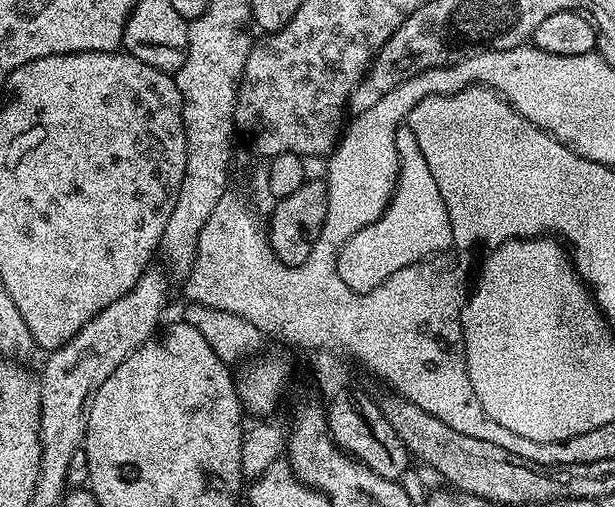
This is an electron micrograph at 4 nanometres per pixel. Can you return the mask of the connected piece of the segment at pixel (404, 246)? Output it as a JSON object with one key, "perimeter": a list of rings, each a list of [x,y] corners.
{"perimeter":[[[402,124],[395,136],[397,143],[397,159],[399,160],[399,178],[395,180],[395,187],[391,195],[391,202],[385,211],[369,227],[357,231],[341,247],[337,259],[337,275],[341,275],[341,283],[355,293],[368,293],[377,288],[389,275],[401,271],[401,267],[409,267],[418,261],[446,253],[452,248],[453,227],[449,227],[449,211],[445,211],[445,199],[441,199],[441,191],[437,191],[437,182],[429,172],[429,163],[425,163],[425,155],[421,155],[421,147],[417,147],[417,138],[407,124]]]}

